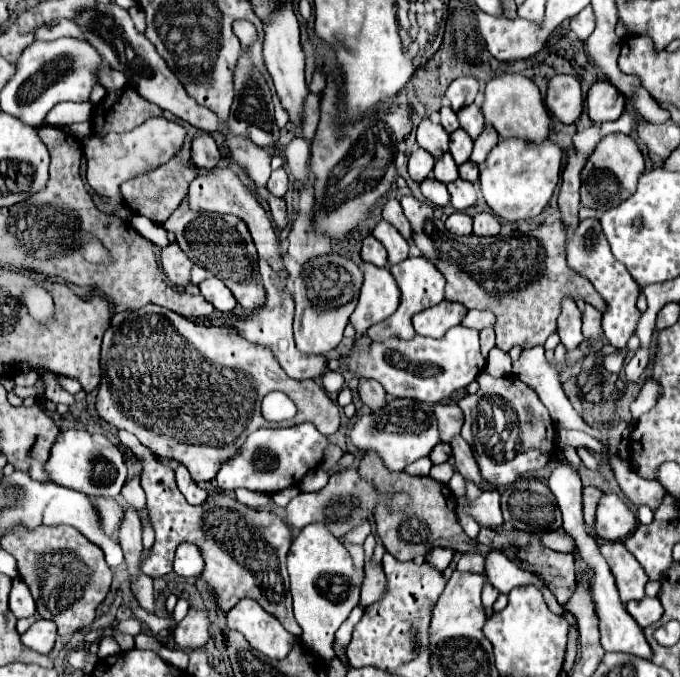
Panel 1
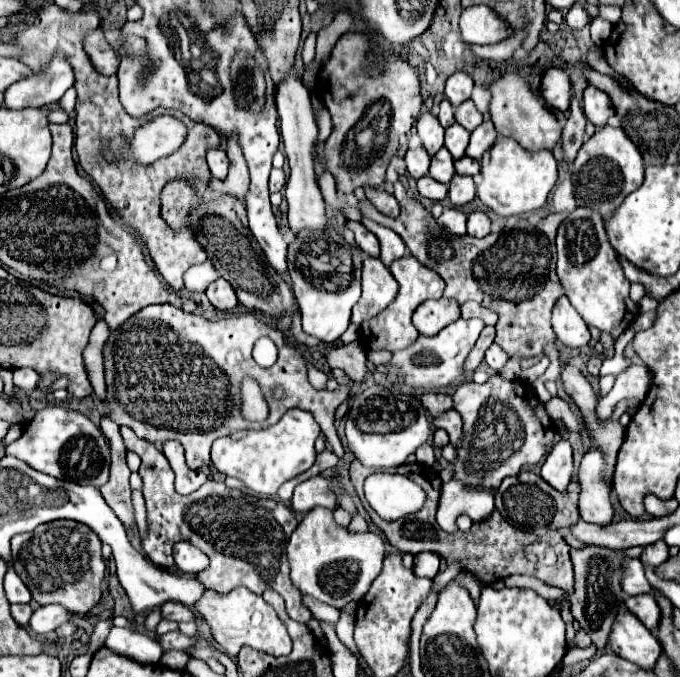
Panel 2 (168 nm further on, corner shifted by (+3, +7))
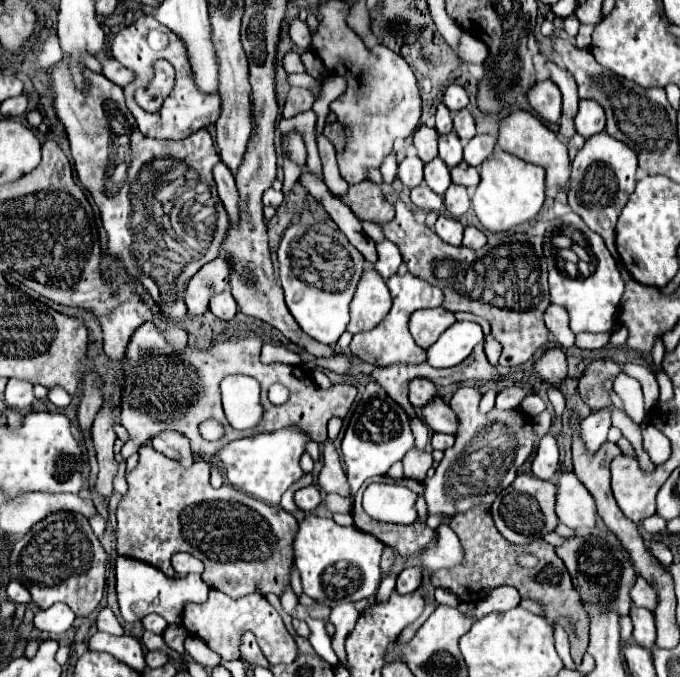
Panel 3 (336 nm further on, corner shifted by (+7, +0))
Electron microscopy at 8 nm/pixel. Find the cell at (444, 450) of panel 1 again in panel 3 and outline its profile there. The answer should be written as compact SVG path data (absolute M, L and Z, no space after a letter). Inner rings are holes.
M433 433L433 437L431 437L431 447L439 449L439 451L453 447L453 443L455 443L455 437L447 435L447 433Z

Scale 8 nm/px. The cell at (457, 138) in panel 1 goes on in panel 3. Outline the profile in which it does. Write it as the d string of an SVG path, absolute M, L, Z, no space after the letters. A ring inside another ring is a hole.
M455 133L439 137L439 157L447 163L447 167L455 167L463 161L463 145Z

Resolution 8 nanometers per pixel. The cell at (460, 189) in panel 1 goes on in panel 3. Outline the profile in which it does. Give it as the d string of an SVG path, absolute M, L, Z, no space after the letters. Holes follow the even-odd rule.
M451 185L451 187L445 191L443 199L445 199L445 209L447 209L455 219L461 217L461 215L465 215L467 209L469 209L469 195L467 195L467 189L465 189L463 185Z

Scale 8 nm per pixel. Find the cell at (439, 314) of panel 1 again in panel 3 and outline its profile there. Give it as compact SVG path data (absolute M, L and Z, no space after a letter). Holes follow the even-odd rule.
M445 307L439 309L419 309L411 315L411 335L421 349L429 349L439 335L455 323L455 317Z

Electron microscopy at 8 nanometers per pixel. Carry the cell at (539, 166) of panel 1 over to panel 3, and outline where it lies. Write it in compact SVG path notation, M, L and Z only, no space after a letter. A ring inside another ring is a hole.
M495 149L491 157L481 163L481 183L477 185L475 195L471 197L471 205L475 209L477 219L487 231L501 233L509 231L515 225L521 225L529 219L533 219L543 201L545 201L545 173L543 167L531 165L523 159L517 159L515 155L507 155L501 149Z

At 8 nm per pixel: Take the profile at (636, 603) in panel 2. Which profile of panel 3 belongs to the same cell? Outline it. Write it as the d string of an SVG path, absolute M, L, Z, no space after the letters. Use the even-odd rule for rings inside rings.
M631 607L631 619L633 619L633 641L645 649L655 647L655 619L653 613L647 609Z

